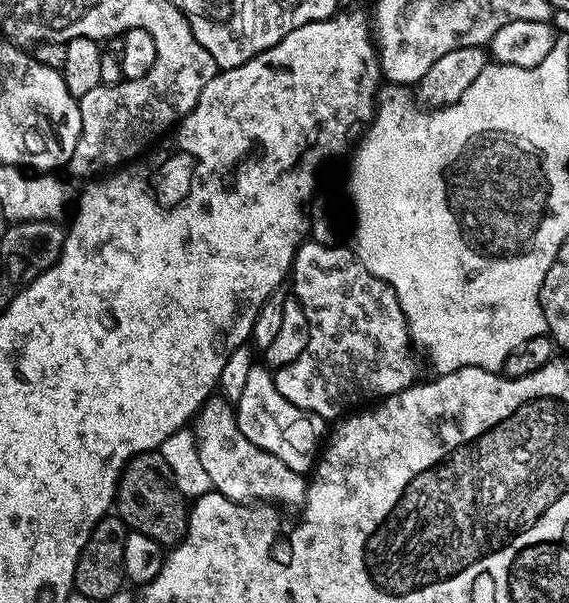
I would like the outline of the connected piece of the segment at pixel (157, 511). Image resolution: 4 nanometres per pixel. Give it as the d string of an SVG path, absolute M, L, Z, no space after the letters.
M158 451L138 453L123 468L113 509L130 532L145 535L158 545L174 547L187 535L188 502L177 491L169 463Z

